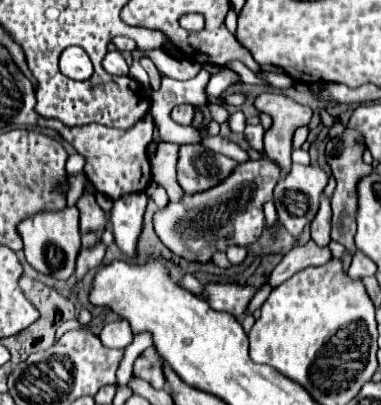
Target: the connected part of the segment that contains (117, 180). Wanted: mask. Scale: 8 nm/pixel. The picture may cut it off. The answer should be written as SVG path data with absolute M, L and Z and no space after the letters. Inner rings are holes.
M150 113L142 121L136 121L130 129L110 129L98 123L86 127L66 127L56 119L48 119L48 127L56 129L66 141L70 141L76 147L80 155L86 157L84 173L87 179L96 187L96 191L108 195L110 199L118 199L126 193L136 193L140 189L144 191L152 181L150 163L146 155L154 131Z

